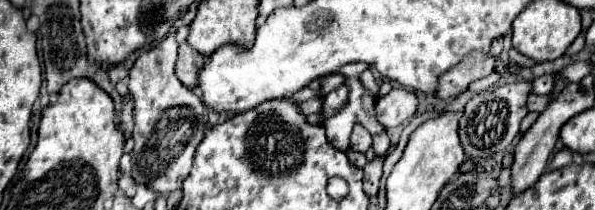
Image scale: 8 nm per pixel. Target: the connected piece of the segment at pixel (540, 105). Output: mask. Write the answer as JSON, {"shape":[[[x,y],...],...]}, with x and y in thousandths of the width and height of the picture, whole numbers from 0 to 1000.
{"shape":[[[891,448],[891,467],[887,467],[887,524],[894,524],[894,533],[914,533],[921,495],[924,495],[924,457]]]}

